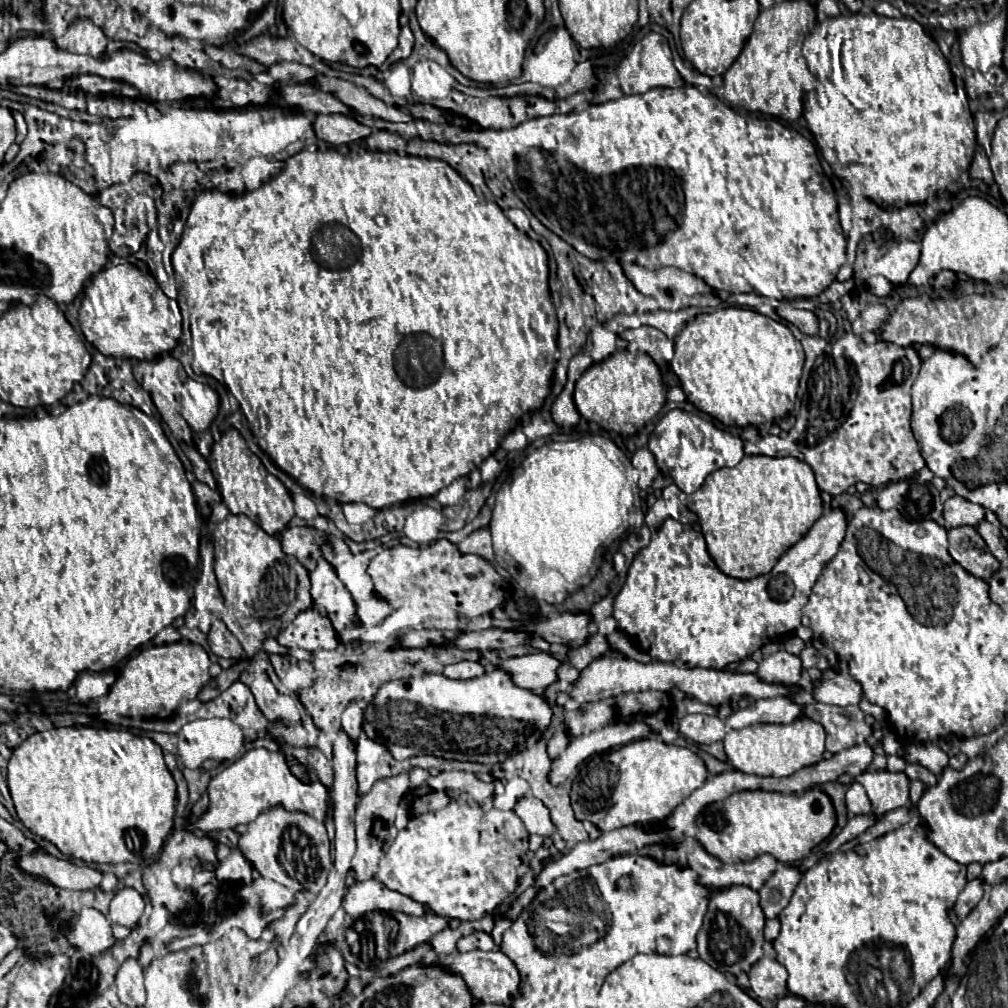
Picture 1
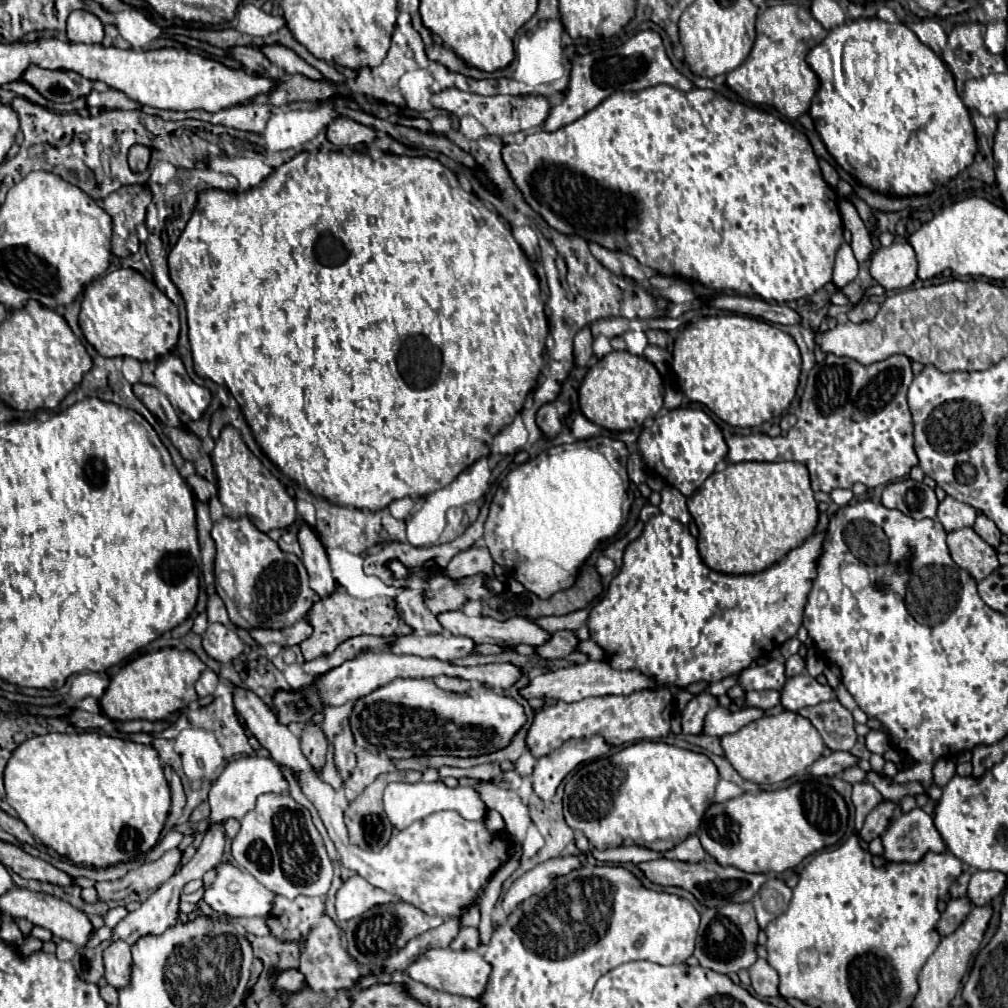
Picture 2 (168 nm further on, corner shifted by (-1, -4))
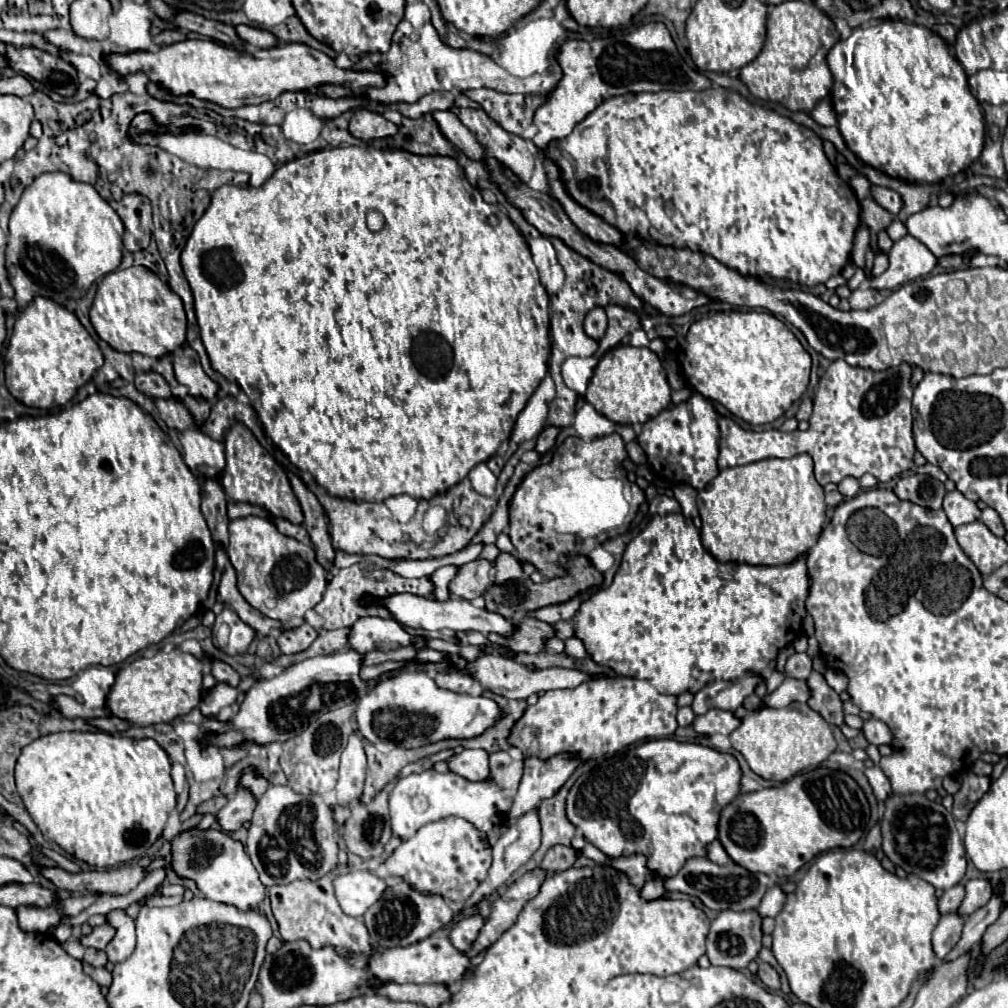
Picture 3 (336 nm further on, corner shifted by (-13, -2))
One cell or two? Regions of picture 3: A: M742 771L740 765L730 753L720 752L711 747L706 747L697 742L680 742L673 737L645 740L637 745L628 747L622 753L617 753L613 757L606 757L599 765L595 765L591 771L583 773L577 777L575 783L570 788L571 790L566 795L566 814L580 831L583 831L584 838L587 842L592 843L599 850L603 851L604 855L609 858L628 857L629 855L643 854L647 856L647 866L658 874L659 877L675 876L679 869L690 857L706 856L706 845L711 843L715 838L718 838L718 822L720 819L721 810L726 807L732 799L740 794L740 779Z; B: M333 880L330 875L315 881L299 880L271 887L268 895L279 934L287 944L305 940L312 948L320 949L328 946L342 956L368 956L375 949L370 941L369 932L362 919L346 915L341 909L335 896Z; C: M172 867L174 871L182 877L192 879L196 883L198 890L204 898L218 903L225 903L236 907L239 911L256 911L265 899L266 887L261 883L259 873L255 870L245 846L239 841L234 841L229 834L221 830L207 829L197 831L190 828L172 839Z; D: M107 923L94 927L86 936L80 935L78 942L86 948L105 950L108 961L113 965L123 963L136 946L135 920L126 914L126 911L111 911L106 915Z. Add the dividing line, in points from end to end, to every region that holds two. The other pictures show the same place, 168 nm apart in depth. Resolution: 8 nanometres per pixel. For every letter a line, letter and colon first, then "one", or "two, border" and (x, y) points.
A: one
B: one
C: one
D: two, border (107, 923), (115, 929), (115, 934), (104, 949)

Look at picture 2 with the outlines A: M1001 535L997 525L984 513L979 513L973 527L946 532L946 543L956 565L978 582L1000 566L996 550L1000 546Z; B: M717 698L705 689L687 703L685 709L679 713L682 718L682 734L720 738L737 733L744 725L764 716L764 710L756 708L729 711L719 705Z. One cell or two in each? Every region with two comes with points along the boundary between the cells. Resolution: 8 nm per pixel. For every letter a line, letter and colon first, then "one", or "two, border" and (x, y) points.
A: two, border (973, 527), (984, 540), (988, 541), (996, 549)
B: two, border (718, 705), (703, 717), (702, 733)

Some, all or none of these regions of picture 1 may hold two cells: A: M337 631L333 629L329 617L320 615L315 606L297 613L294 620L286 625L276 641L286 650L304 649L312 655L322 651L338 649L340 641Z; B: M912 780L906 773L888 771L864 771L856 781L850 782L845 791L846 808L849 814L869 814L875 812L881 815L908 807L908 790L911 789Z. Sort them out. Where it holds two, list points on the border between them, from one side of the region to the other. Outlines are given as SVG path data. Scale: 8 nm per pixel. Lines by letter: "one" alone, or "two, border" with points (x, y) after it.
A: one
B: two, border (859, 782), (867, 797), (873, 811)

